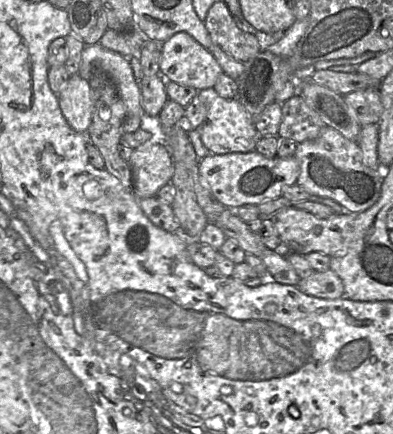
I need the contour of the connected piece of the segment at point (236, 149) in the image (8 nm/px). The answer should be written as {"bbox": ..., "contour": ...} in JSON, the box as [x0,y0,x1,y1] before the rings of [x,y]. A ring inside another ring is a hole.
{"bbox":[197,88,260,154],"contour":[[[214,88],[200,90],[197,94],[207,107],[206,118],[200,126],[200,136],[209,154],[247,153],[255,150],[260,135],[252,118],[237,98],[224,99]]]}

